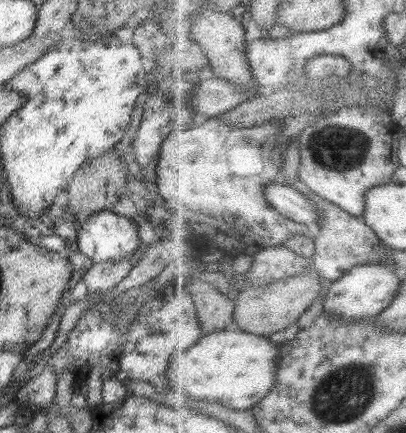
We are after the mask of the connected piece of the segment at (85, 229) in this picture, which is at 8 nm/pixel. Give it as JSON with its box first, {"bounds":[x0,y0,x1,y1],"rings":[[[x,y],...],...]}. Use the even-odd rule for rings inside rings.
{"bounds":[75,210,141,265],"rings":[[[103,210],[77,225],[75,244],[97,265],[123,259],[141,245],[141,240],[135,222],[114,211]]]}

